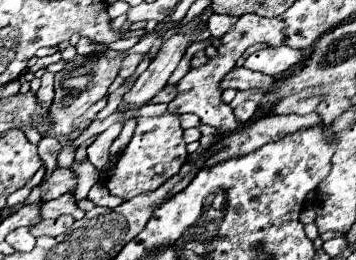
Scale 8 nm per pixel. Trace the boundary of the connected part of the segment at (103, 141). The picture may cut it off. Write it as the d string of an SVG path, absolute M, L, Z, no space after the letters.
M123 123L111 125L111 127L105 129L103 133L99 133L97 139L87 147L89 161L91 161L97 169L101 169L101 167L105 165L105 161L107 161L107 157L109 157L109 145L111 145L111 141L121 133L121 129L123 129Z

